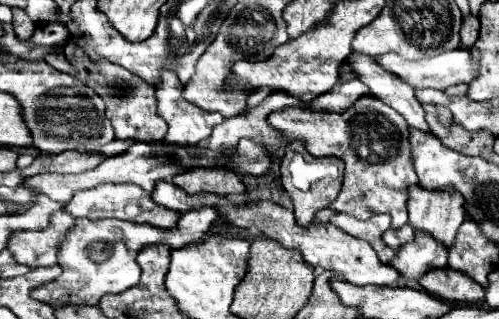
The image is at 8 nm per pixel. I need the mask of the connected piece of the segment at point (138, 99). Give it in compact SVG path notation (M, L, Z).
M84 54L84 70L66 70L78 80L82 80L86 86L94 88L98 96L102 96L106 104L106 116L114 126L116 138L126 140L126 138L136 138L138 142L152 142L152 140L162 140L168 132L168 124L158 116L156 112L156 88L152 84L146 84L140 76L134 72L128 72L122 66L116 66L108 60L90 60Z

